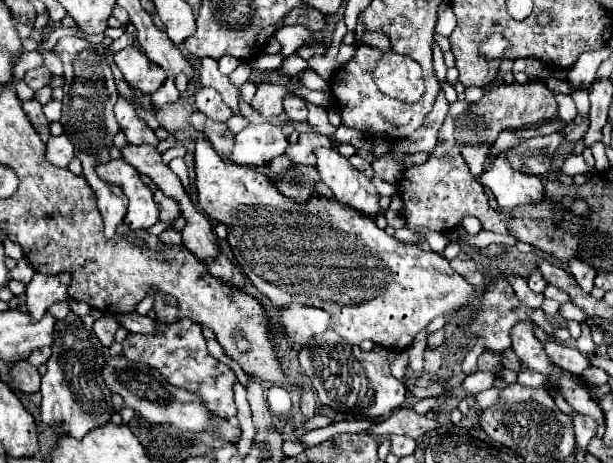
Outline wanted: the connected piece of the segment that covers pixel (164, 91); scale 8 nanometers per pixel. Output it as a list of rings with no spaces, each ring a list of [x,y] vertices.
[[[169,74],[167,80],[163,82],[163,86],[161,86],[155,94],[151,94],[151,102],[153,102],[155,108],[159,108],[159,106],[163,106],[163,104],[177,102],[177,100],[179,100],[179,90],[175,88],[175,76]]]

